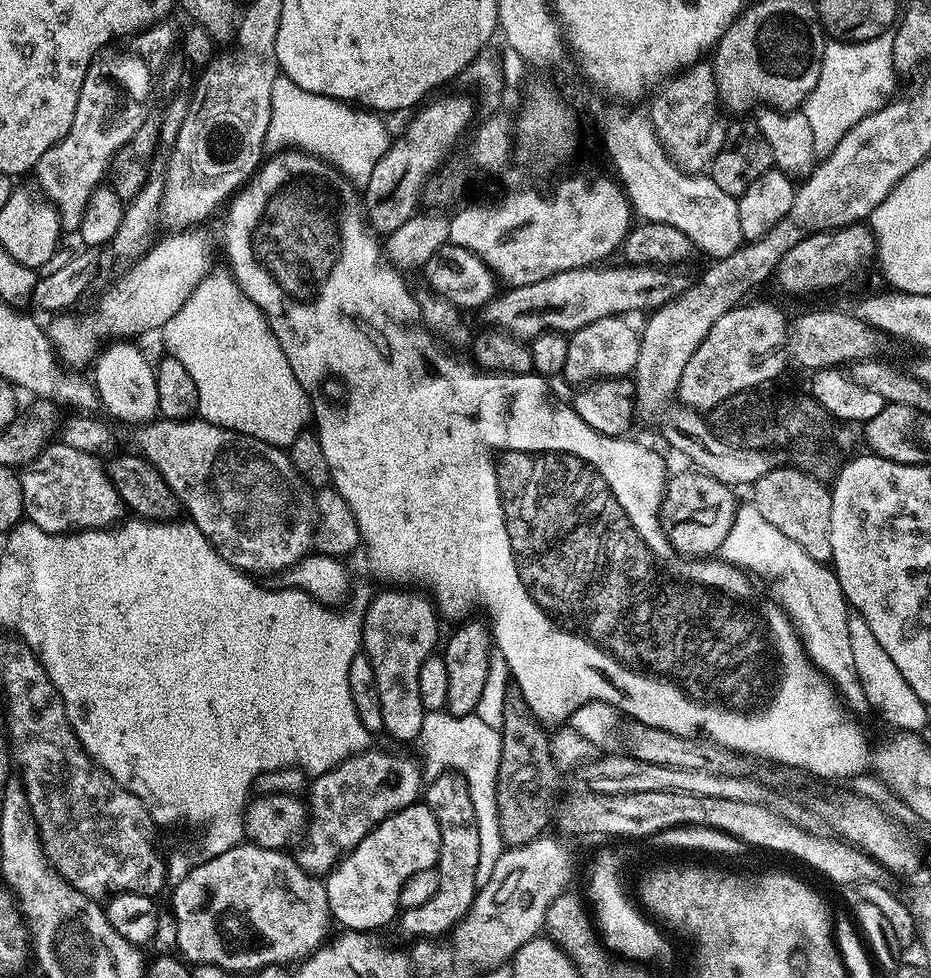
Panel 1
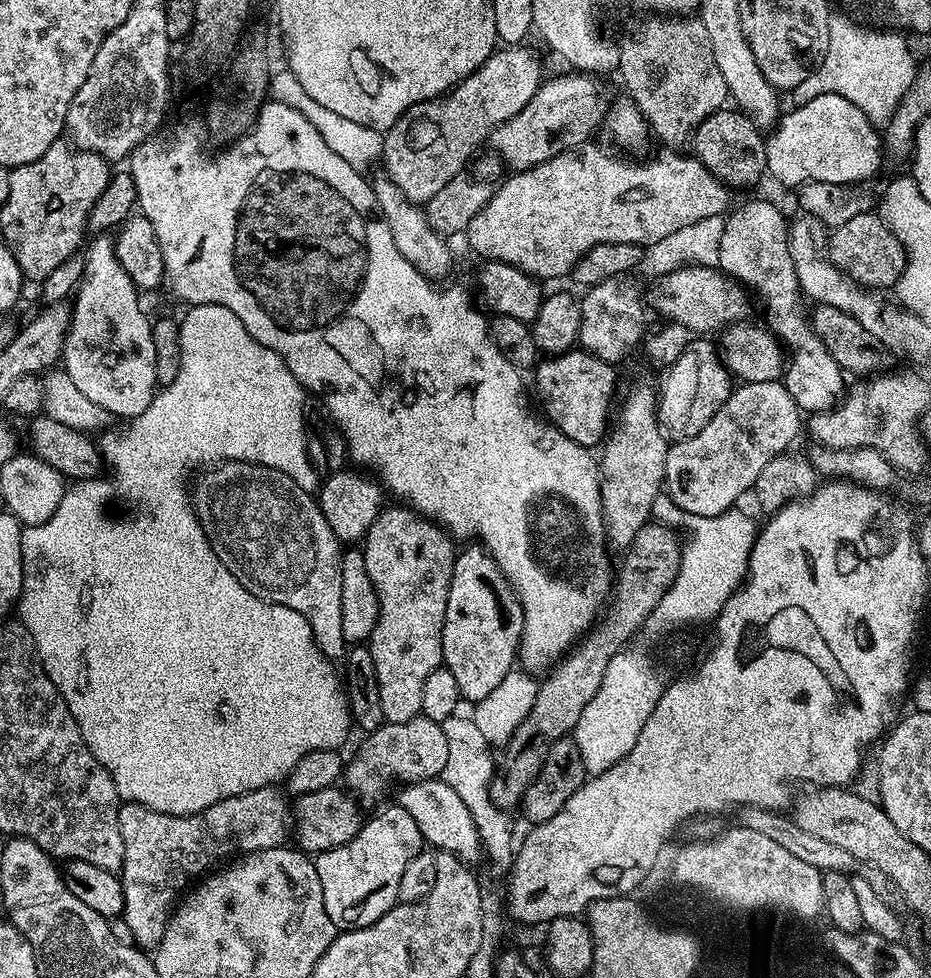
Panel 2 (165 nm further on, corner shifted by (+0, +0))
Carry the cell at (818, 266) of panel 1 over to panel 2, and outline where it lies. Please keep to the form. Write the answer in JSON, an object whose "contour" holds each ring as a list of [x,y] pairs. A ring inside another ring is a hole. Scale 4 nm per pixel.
{"contour":[[[875,211],[854,214],[842,226],[831,229],[828,236],[828,258],[847,274],[856,284],[871,290],[891,289],[900,281],[904,269],[904,247],[894,238],[894,234],[882,222]]]}

